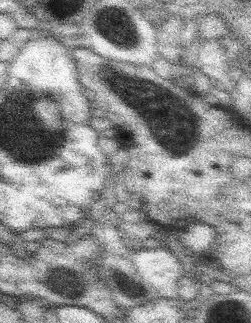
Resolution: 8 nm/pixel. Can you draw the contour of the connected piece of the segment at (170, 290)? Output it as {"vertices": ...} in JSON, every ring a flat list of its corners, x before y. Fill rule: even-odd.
{"vertices":[[163,246,143,248,137,255,132,256,137,273,159,292,161,298,177,299,179,280,187,272,177,254]]}

